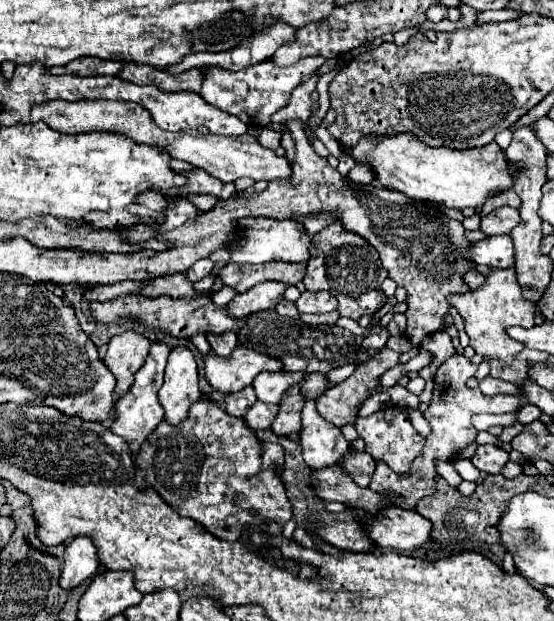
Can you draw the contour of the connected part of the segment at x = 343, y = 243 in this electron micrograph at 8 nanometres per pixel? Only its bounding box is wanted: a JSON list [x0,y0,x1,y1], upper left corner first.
[303,222,387,320]

